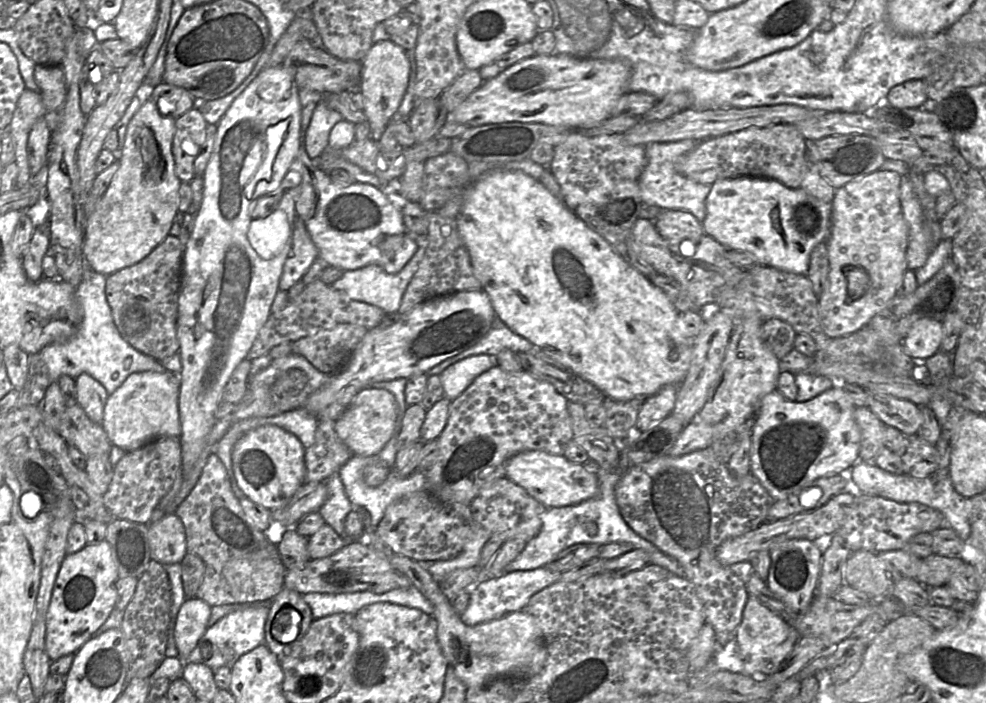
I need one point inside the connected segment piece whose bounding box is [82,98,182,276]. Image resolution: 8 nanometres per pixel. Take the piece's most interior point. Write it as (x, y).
(135, 214)

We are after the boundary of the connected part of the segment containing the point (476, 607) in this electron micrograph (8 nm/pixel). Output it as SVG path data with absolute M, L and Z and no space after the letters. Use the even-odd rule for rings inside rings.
M544 566L526 571L513 571L497 578L479 581L469 589L469 604L460 615L460 619L465 625L475 626L522 610L535 593L550 586L558 579L558 573Z

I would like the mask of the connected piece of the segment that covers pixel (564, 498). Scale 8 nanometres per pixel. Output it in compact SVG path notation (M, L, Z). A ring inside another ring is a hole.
M524 451L512 456L505 464L505 477L525 489L545 508L576 505L598 493L598 479L593 471L570 462L563 455L544 451Z

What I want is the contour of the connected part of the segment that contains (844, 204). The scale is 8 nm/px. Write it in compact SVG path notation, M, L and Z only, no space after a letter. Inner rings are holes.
M878 169L861 178L855 178L835 190L831 202L831 227L825 241L829 258L829 274L826 288L818 297L819 320L824 333L831 337L843 337L868 325L869 321L882 311L897 295L904 273L908 270L906 249L909 227L903 216L900 202L900 183L902 175L893 170ZM861 267L869 276L865 293L852 299L847 291L847 273L850 269Z

